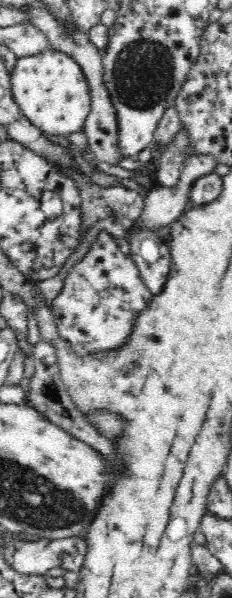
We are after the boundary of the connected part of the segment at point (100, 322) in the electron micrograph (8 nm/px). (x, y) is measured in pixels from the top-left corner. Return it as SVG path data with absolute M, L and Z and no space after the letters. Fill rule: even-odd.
M102 230L84 258L68 269L63 287L50 307L60 335L78 354L88 354L119 346L128 337L138 313L146 309L153 296L133 259L129 255L125 257L111 234Z

